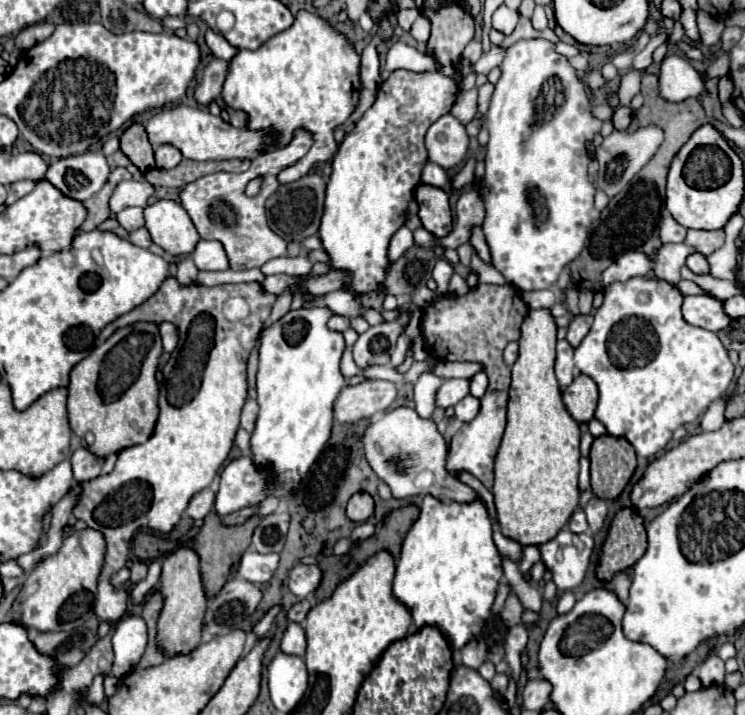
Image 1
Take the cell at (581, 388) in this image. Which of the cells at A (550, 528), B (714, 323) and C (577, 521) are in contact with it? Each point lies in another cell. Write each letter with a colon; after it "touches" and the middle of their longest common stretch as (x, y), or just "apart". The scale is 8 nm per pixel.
A: touches (567, 409)
B: apart
C: apart

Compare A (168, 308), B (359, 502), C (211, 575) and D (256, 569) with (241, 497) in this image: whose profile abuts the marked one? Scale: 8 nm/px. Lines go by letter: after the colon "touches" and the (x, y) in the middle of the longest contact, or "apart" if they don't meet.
A: touches (221, 468)
B: apart
C: touches (216, 513)
D: apart

